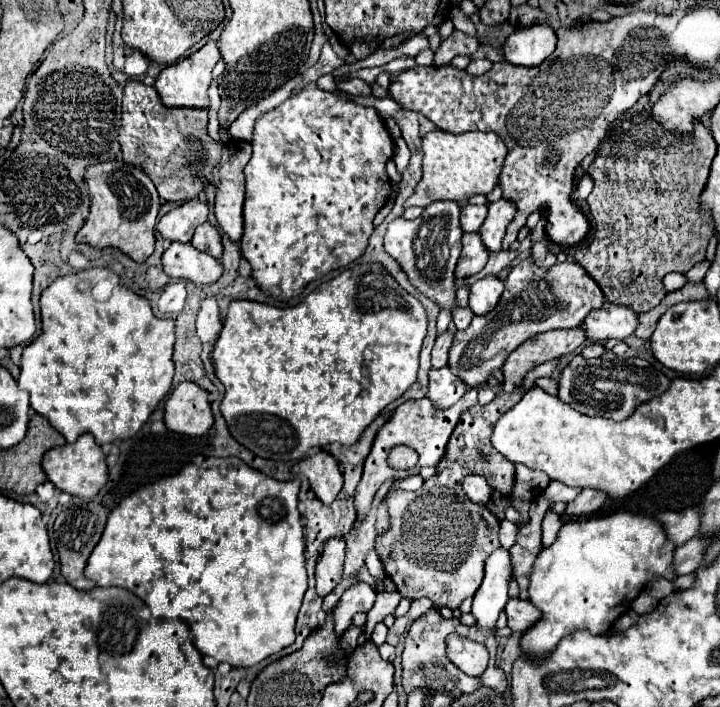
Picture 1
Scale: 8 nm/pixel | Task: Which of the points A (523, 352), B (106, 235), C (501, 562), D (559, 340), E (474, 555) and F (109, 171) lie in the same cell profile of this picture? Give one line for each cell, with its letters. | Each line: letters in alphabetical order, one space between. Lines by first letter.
A D
B F
C
E

